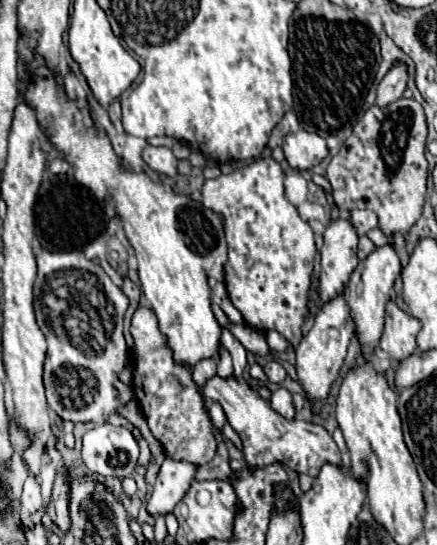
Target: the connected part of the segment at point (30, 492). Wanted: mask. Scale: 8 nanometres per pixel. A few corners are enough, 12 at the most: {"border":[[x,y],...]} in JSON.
{"border":[[36,476],[24,482],[20,504],[32,514],[42,508],[42,492]]}

